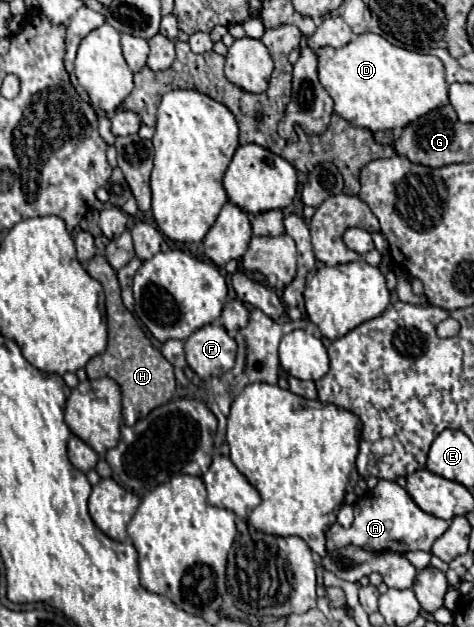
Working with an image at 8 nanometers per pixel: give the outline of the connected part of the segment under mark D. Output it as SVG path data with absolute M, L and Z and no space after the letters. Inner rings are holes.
M362 33L346 47L320 47L316 53L320 83L334 101L334 113L354 127L370 131L404 129L424 113L448 103L448 83L438 57L396 47L376 33Z

